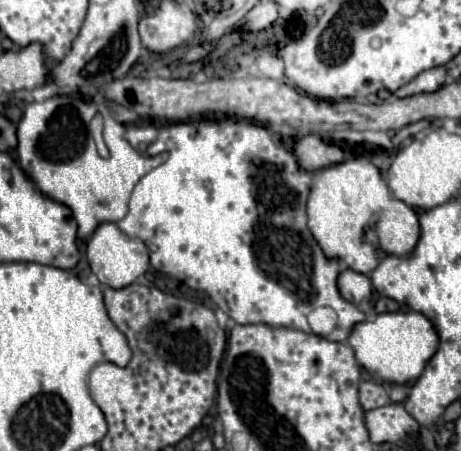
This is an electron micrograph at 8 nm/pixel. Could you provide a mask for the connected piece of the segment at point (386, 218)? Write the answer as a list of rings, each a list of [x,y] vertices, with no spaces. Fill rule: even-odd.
[[[359,158],[345,160],[345,162],[339,162],[339,164],[333,164],[333,166],[327,166],[327,168],[321,168],[315,172],[313,182],[311,182],[309,202],[307,202],[307,226],[327,258],[337,258],[339,262],[347,264],[351,270],[357,270],[359,274],[373,272],[385,256],[391,256],[391,254],[409,256],[415,250],[417,238],[421,232],[419,214],[411,206],[391,198],[389,188],[381,176],[381,170],[371,160],[365,160],[365,158],[363,160],[359,160]],[[369,228],[377,236],[375,242],[365,240],[365,232]]]

